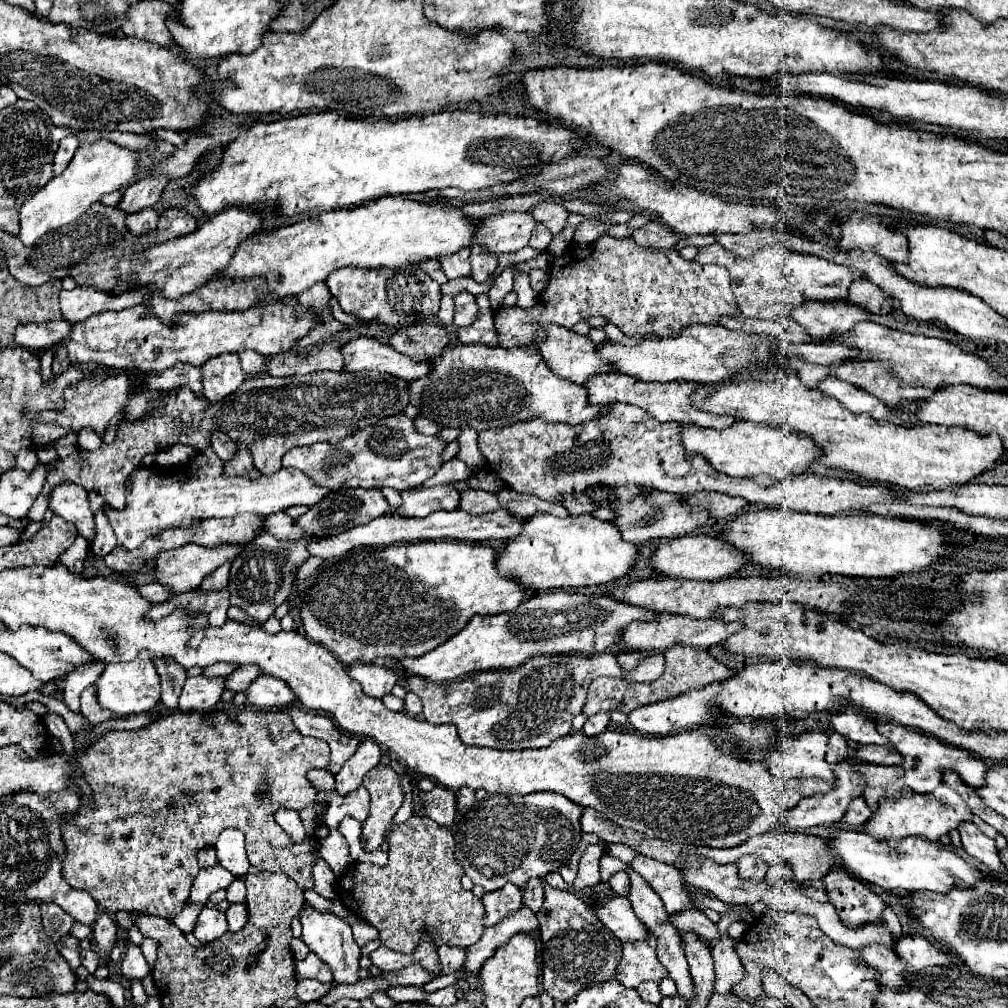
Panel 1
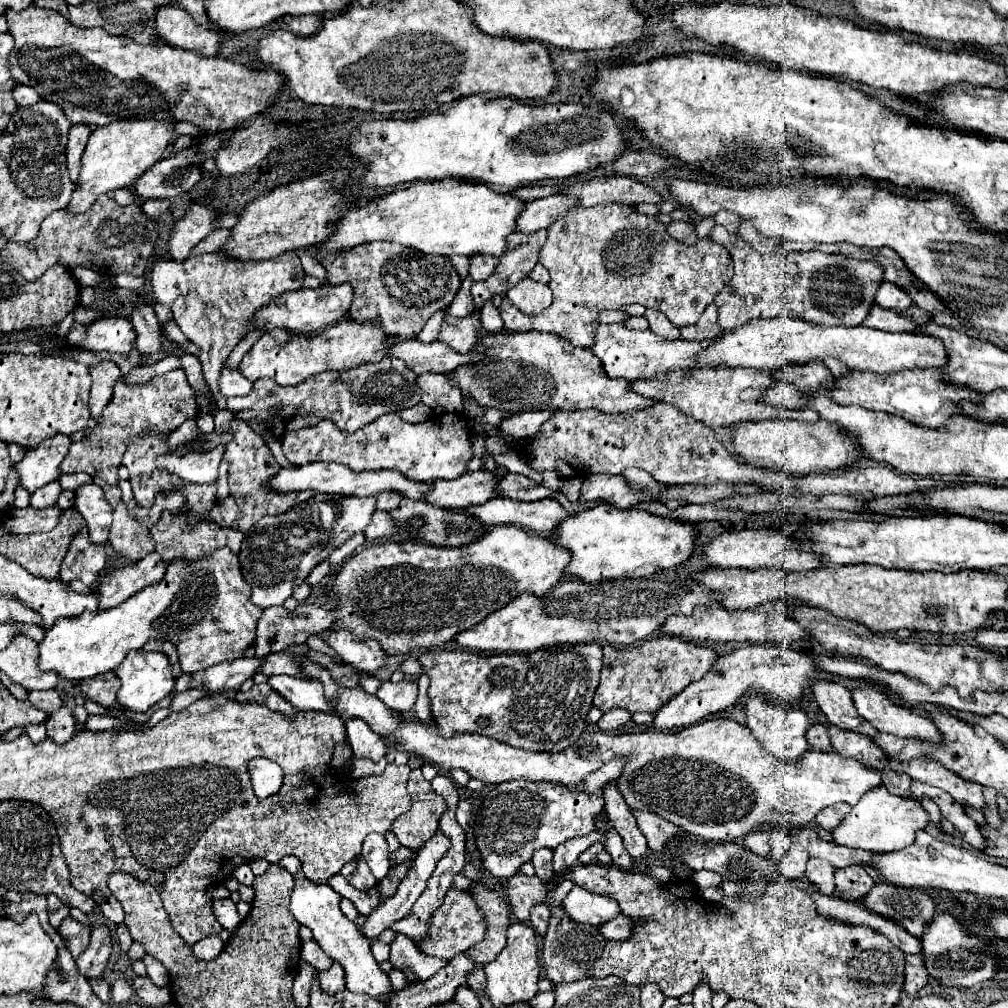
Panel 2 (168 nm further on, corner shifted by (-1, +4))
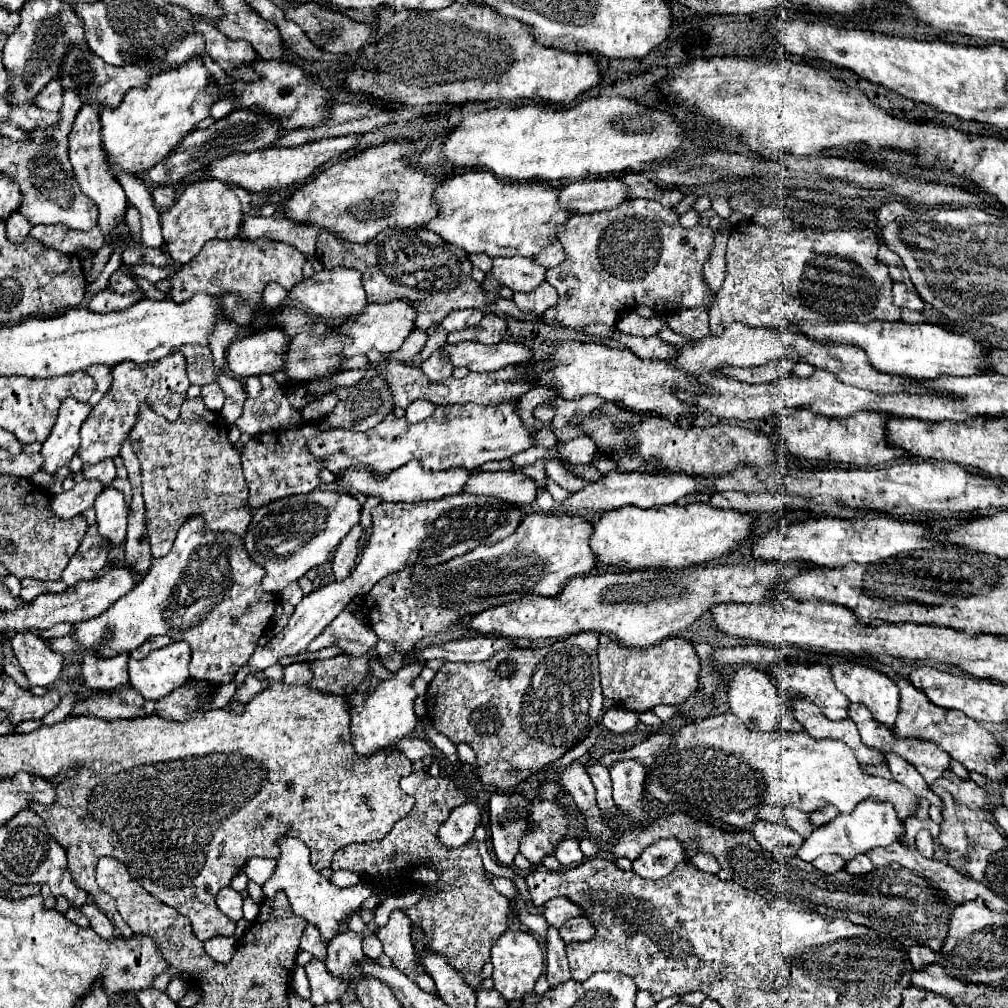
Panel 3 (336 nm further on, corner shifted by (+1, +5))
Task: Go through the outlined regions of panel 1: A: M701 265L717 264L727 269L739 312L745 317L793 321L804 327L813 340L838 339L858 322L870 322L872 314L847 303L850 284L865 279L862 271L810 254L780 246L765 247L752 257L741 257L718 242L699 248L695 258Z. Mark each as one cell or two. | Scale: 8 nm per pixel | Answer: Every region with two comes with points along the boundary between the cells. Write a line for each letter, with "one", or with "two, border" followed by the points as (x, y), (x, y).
A: two, border (846, 302), (842, 299), (823, 302), (814, 300), (803, 301), (792, 312), (792, 320)

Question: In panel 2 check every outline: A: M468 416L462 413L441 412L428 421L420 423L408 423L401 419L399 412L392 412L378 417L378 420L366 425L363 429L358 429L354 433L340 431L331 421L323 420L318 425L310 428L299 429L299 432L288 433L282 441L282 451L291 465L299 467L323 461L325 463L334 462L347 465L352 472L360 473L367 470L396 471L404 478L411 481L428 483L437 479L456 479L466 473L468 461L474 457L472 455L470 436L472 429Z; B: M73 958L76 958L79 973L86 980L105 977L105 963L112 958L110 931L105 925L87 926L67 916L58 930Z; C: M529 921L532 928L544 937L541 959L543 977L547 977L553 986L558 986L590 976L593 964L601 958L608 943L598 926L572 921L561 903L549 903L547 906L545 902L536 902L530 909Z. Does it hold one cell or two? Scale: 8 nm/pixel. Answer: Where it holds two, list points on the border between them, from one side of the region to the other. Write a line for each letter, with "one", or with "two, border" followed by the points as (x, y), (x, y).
A: one
B: two, border (91, 927), (88, 944), (77, 958)
C: two, border (548, 906), (549, 915), (546, 931), (543, 936)

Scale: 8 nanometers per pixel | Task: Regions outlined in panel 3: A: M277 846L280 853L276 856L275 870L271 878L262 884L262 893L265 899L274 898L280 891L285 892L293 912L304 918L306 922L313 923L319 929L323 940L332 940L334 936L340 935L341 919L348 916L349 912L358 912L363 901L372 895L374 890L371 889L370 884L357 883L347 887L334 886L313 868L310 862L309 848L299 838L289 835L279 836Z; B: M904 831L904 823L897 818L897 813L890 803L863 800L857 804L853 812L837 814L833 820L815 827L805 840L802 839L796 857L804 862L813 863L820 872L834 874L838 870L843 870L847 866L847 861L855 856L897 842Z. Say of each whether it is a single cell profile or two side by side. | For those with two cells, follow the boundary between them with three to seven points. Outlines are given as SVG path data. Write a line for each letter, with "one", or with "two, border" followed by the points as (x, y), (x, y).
A: one
B: two, border (846, 861), (834, 853), (823, 853), (812, 862)

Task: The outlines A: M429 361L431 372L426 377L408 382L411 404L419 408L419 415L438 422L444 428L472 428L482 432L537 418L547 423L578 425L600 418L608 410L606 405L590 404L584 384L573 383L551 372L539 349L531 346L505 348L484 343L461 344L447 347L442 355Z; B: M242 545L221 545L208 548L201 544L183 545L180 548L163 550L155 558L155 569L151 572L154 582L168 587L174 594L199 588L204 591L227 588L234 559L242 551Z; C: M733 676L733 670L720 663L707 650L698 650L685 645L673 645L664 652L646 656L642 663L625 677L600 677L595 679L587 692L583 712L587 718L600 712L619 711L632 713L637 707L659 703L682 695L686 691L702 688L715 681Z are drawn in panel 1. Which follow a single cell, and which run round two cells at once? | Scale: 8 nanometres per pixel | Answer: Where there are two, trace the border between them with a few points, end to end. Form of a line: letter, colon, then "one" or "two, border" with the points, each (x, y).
A: one
B: two, border (231, 562), (228, 560), (220, 564), (201, 581), (199, 587)
C: two, border (663, 652), (664, 668), (656, 679), (640, 682), (632, 681), (625, 676)

